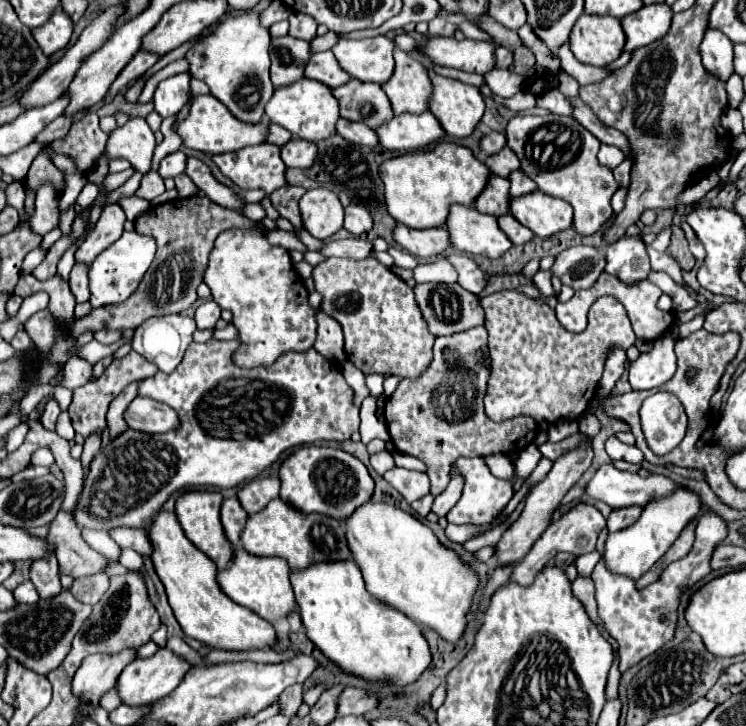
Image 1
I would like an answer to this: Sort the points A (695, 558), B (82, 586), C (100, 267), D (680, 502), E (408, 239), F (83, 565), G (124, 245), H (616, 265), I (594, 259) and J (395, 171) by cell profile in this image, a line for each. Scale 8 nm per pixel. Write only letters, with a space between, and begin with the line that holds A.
A
B
C G
D
E
F
H
I
J

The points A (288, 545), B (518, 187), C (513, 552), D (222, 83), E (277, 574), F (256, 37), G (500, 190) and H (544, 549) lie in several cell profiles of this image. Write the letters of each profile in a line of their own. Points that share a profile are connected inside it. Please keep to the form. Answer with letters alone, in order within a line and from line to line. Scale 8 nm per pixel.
A
B
C
D F
E
G
H

